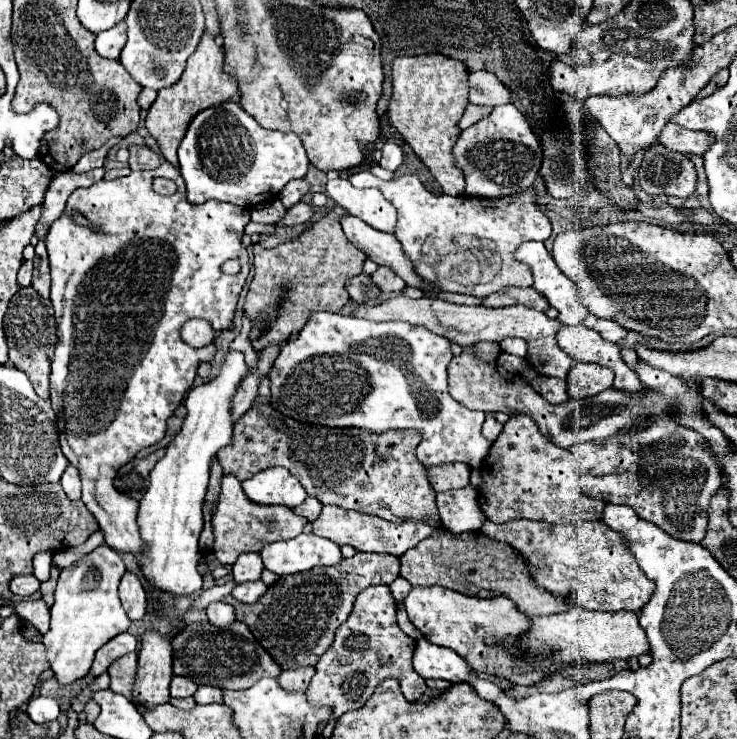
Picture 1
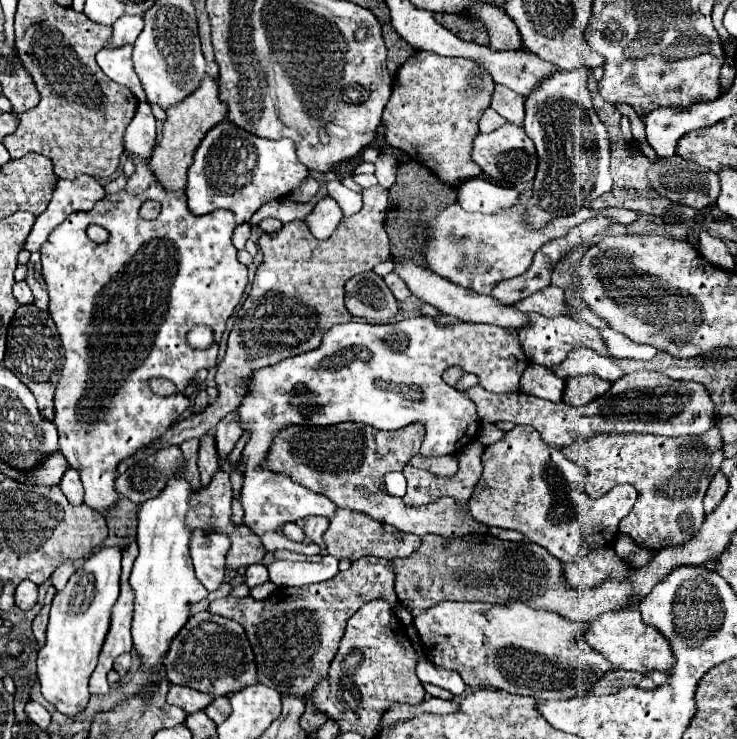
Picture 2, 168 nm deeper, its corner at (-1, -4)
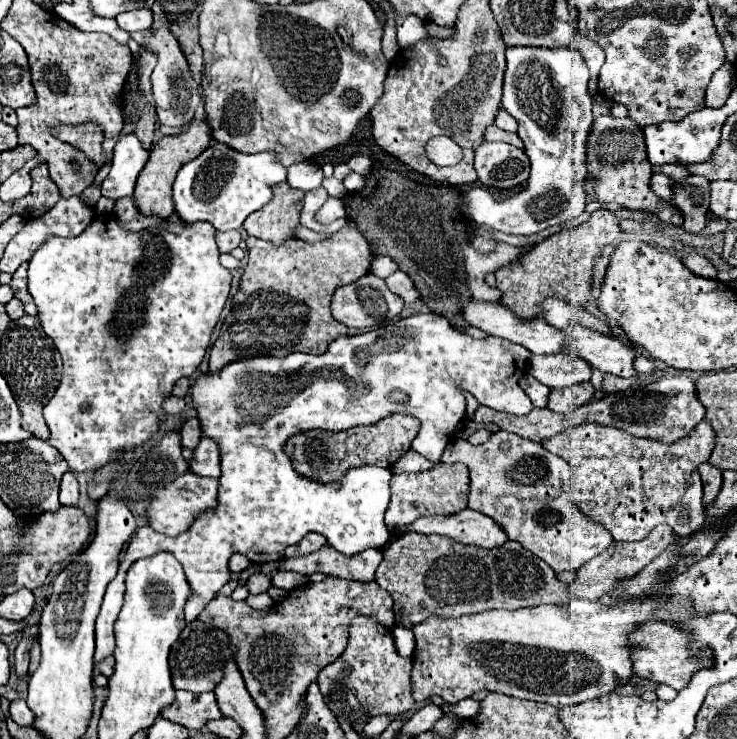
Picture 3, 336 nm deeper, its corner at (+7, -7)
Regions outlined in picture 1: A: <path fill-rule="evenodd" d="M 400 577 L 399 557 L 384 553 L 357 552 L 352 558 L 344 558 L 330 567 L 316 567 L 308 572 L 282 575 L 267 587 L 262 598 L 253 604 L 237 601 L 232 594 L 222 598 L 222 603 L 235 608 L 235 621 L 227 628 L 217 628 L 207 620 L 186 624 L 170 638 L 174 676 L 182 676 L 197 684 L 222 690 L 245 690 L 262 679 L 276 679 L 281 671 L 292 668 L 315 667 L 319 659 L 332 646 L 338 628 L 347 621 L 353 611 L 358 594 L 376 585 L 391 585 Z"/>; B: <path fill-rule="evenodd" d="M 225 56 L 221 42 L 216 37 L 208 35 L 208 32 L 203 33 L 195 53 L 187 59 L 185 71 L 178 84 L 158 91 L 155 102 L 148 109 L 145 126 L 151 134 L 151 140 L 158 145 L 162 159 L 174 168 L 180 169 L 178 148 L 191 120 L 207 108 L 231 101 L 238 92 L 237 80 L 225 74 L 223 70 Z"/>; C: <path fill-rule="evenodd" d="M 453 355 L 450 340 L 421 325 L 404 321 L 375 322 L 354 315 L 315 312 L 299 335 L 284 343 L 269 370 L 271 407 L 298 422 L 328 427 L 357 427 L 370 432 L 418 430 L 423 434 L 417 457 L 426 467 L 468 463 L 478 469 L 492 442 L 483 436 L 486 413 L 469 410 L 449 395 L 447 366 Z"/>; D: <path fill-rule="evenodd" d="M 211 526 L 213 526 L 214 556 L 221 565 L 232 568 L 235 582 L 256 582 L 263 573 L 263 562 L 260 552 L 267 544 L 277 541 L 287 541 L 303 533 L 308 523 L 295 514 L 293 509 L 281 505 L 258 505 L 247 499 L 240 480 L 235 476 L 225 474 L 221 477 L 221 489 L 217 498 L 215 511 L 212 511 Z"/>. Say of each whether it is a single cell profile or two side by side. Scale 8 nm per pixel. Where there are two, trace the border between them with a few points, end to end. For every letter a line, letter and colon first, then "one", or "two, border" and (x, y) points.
A: two, border (235, 621), (240, 620), (246, 625), (258, 643), (282, 670)
B: one
C: one
D: two, border (259, 553), (243, 552), (231, 567)

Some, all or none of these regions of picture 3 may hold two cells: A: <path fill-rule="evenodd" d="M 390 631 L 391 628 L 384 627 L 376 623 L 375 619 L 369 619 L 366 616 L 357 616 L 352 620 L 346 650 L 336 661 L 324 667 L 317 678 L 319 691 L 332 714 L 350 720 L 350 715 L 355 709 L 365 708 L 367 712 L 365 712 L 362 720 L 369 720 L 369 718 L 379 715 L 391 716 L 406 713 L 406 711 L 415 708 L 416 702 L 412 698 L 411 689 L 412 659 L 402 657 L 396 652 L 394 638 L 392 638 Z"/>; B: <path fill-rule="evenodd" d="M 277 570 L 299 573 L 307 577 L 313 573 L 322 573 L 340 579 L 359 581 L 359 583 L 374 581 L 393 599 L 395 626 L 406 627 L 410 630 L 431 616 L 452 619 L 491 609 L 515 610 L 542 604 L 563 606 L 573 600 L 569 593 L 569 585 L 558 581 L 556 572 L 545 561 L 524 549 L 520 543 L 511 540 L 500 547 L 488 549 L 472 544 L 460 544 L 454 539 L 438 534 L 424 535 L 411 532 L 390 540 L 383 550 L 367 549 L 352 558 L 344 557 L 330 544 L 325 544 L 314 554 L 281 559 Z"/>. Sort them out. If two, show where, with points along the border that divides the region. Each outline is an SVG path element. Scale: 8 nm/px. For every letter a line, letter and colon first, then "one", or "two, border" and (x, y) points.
A: one
B: two, border (383, 550), (382, 557), (374, 571), (374, 580)

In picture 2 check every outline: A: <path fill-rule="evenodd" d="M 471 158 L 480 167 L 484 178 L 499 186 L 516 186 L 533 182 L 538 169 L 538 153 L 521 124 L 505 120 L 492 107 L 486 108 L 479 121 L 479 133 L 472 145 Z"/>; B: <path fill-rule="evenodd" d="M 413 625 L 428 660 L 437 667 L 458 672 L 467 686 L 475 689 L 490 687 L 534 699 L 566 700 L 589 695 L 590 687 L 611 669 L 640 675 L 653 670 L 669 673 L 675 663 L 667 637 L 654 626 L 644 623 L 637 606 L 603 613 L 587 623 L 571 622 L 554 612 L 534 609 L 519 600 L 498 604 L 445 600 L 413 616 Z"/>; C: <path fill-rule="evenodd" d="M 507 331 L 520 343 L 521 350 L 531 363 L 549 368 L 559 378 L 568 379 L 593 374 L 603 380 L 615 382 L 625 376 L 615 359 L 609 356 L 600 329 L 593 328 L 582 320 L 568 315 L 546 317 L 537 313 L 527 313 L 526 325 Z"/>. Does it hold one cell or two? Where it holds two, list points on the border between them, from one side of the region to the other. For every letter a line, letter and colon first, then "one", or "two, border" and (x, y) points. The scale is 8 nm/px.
A: two, border (506, 121), (494, 130), (479, 133)
B: two, border (587, 623), (580, 637), (607, 659), (613, 668)
C: two, border (608, 355), (603, 355), (586, 346), (576, 346), (569, 350), (565, 358), (552, 370)

